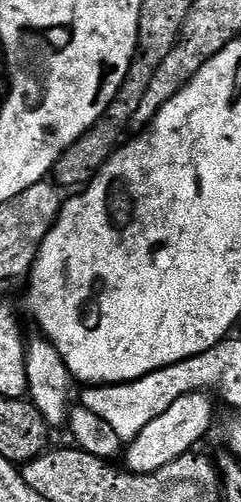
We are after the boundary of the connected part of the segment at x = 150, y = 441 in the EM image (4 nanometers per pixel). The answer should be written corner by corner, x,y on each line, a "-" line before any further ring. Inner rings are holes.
198,391
175,399
175,403
163,411
163,415
149,423
135,440
128,442
123,453
123,458
129,464
126,465
128,472
138,475
154,473
172,461
178,461
184,453
194,452
213,425
213,401
209,396
208,392

